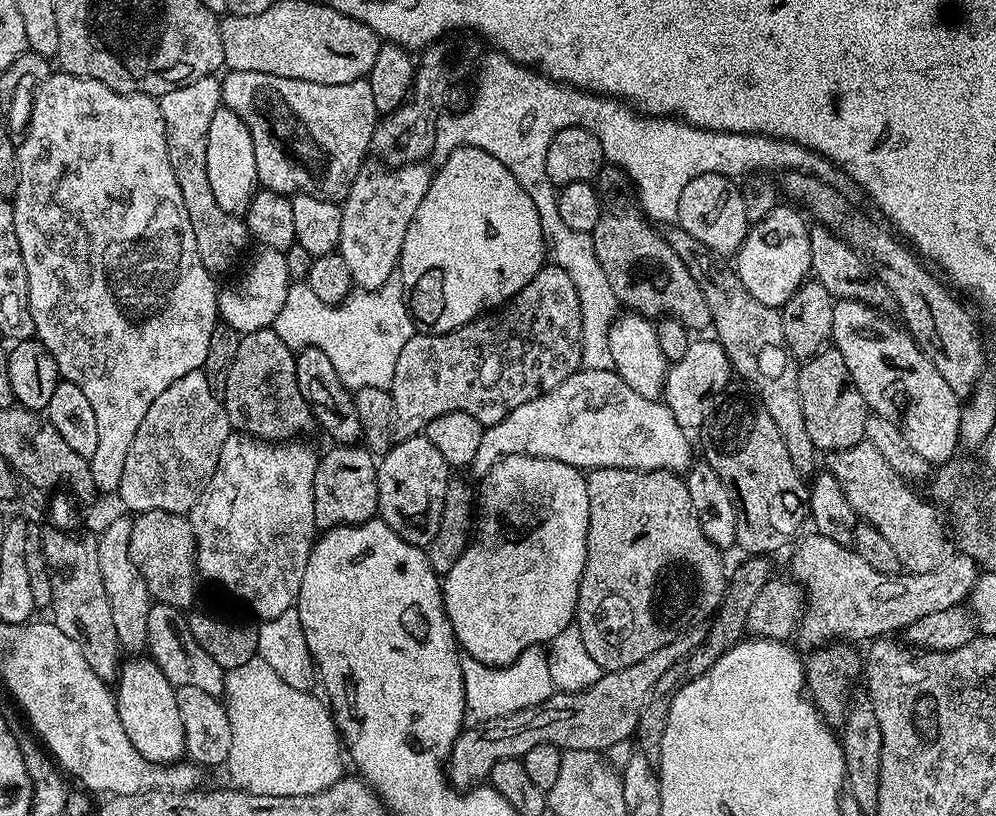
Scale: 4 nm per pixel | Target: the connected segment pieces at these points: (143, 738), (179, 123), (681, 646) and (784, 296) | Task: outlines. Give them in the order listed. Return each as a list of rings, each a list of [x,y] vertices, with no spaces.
[[[125,659],[114,684],[114,695],[122,730],[126,730],[126,738],[130,738],[142,758],[151,764],[175,764],[185,755],[186,734],[182,730],[182,714],[178,714],[176,688],[152,659]]]
[[[215,75],[203,76],[191,80],[189,84],[180,84],[165,96],[159,97],[162,110],[162,122],[166,126],[166,146],[170,154],[170,166],[174,170],[174,178],[178,178],[178,187],[182,190],[182,202],[186,202],[186,214],[190,214],[190,226],[194,226],[194,240],[198,242],[198,254],[202,258],[202,266],[213,274],[228,272],[236,264],[236,259],[250,244],[248,226],[238,216],[226,214],[222,206],[218,206],[214,194],[210,191],[210,178],[206,178],[206,134],[210,131],[210,118],[222,107],[220,99],[220,80]]]
[[[693,626],[685,630],[674,642],[666,642],[659,650],[654,650],[650,658],[642,658],[642,662],[634,662],[634,666],[626,666],[617,672],[604,672],[593,685],[590,685],[582,692],[553,691],[549,700],[543,700],[536,708],[523,708],[514,714],[499,716],[493,720],[487,720],[481,724],[473,724],[465,727],[460,736],[453,742],[452,750],[446,761],[446,776],[453,788],[467,790],[481,782],[488,780],[490,770],[494,770],[494,762],[499,760],[514,760],[523,758],[534,746],[539,744],[553,744],[561,750],[586,750],[607,753],[607,748],[620,744],[624,739],[635,733],[642,710],[646,702],[652,697],[652,687],[678,662],[685,660],[688,655],[696,649],[704,640],[705,629],[700,626]]]
[[[784,206],[770,210],[766,218],[755,221],[749,227],[744,245],[734,253],[734,267],[738,278],[742,278],[742,286],[746,286],[746,290],[750,290],[758,302],[777,310],[784,307],[784,303],[800,289],[800,285],[809,279],[812,271],[810,230],[804,226],[805,217],[797,212]]]

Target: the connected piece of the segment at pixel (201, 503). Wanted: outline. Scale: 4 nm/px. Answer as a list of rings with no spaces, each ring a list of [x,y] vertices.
[[[229,434],[222,442],[218,466],[210,482],[194,502],[190,519],[196,539],[196,570],[201,577],[217,580],[228,592],[245,600],[261,621],[278,618],[294,607],[306,562],[318,535],[314,518],[314,474],[318,452],[293,438],[287,442],[268,442],[247,434]]]

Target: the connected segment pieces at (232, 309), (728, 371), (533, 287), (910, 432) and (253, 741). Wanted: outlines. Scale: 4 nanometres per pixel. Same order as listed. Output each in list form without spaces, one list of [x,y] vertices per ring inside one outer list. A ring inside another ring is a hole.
[[[260,248],[257,253],[240,280],[234,281],[229,288],[221,287],[218,292],[219,319],[241,334],[272,327],[278,310],[282,310],[282,302],[286,302],[290,283],[285,253],[273,248]]]
[[[693,339],[681,360],[669,367],[668,376],[664,380],[663,403],[668,405],[670,414],[674,416],[678,426],[686,430],[703,429],[706,417],[713,411],[714,401],[721,395],[719,392],[727,386],[728,379],[733,379],[733,376],[732,363],[728,361],[726,350],[719,340]]]
[[[551,262],[545,263],[507,304],[449,332],[414,334],[410,342],[402,346],[390,389],[396,440],[421,435],[438,414],[465,412],[485,426],[502,422],[510,410],[554,390],[554,386],[566,382],[570,374],[579,372],[583,359],[582,306],[578,302],[578,290],[574,290],[574,281],[566,270]]]
[[[836,300],[831,343],[842,354],[858,394],[876,414],[889,410],[892,400],[904,399],[898,432],[905,446],[930,466],[939,466],[957,455],[961,447],[960,410],[962,397],[938,374],[934,362],[920,351],[916,341],[891,315],[853,300]]]
[[[259,654],[250,658],[250,662],[225,671],[222,698],[228,709],[232,735],[226,771],[232,775],[231,783],[241,792],[263,796],[318,794],[344,779],[346,760],[342,755],[342,737],[336,730],[329,705],[312,695],[311,691],[294,690]]]

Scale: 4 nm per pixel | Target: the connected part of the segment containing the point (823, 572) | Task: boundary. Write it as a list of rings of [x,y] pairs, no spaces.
[[[819,534],[811,535],[791,549],[790,572],[791,579],[804,589],[806,597],[798,640],[808,650],[829,642],[871,642],[899,633],[918,622],[918,618],[926,618],[926,614],[938,614],[938,610],[963,605],[976,584],[978,569],[968,556],[952,554],[929,572],[905,571],[895,576],[874,570],[874,566],[869,566],[862,554],[849,545]]]

